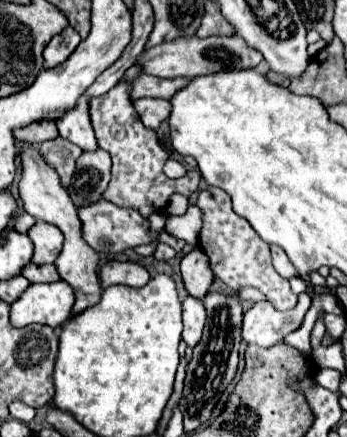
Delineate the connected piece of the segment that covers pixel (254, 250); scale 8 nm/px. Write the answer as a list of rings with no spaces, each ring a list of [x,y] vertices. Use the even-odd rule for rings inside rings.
[[[207,187],[197,197],[197,207],[203,213],[203,227],[199,233],[199,245],[207,253],[211,269],[217,279],[227,283],[231,289],[239,291],[245,285],[257,287],[261,293],[269,297],[275,309],[291,309],[295,307],[295,293],[287,279],[283,279],[271,265],[269,245],[253,231],[249,221],[235,215],[231,209],[231,199],[225,191],[217,187]]]

